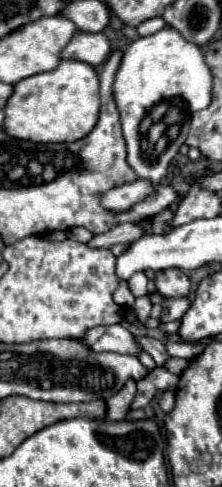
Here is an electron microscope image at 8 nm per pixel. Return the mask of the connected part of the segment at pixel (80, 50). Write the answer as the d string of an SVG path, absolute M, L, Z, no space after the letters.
M77 31L69 45L61 51L63 59L77 59L85 61L93 67L101 65L105 57L109 57L109 39L107 39L107 49L105 49L105 33L83 33Z

